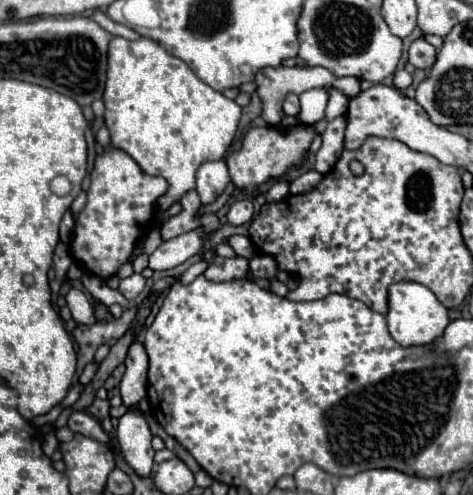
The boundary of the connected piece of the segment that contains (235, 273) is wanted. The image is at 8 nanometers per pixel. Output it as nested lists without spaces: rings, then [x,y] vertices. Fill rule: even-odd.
[[[215,255],[205,269],[205,279],[215,283],[225,283],[233,279],[247,279],[249,275],[249,261],[245,257],[219,257]]]

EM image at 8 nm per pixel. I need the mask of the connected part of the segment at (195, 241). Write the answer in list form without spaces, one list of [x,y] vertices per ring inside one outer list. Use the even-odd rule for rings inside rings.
[[[189,231],[175,239],[169,239],[169,241],[161,243],[149,255],[149,267],[153,271],[167,271],[167,269],[177,267],[177,265],[185,263],[187,259],[191,259],[193,255],[197,255],[199,249],[203,247],[205,239],[207,239],[207,235],[203,231]]]

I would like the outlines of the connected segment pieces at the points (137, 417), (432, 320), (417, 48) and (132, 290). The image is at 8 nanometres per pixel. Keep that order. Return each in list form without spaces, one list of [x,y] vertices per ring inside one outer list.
[[[133,407],[119,419],[117,441],[127,465],[139,475],[149,477],[153,469],[153,447],[151,447],[151,431],[141,411]]]
[[[395,283],[389,287],[389,313],[387,313],[387,325],[391,325],[391,337],[401,347],[419,347],[419,345],[431,345],[435,339],[443,337],[445,327],[449,325],[449,311],[443,307],[437,297],[419,283]]]
[[[421,35],[419,39],[415,39],[409,47],[409,63],[415,65],[417,69],[429,71],[437,61],[437,49],[425,41],[425,37]]]
[[[133,273],[131,277],[123,279],[121,285],[119,285],[119,291],[127,297],[127,299],[135,299],[145,287],[145,279],[139,275],[139,273]]]

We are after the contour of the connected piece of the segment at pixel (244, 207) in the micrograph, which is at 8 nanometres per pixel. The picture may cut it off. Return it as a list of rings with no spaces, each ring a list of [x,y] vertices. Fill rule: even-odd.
[[[241,199],[241,201],[235,201],[231,207],[229,207],[229,213],[227,213],[227,221],[231,225],[243,225],[243,223],[249,223],[253,219],[253,205],[251,201],[247,199]]]

